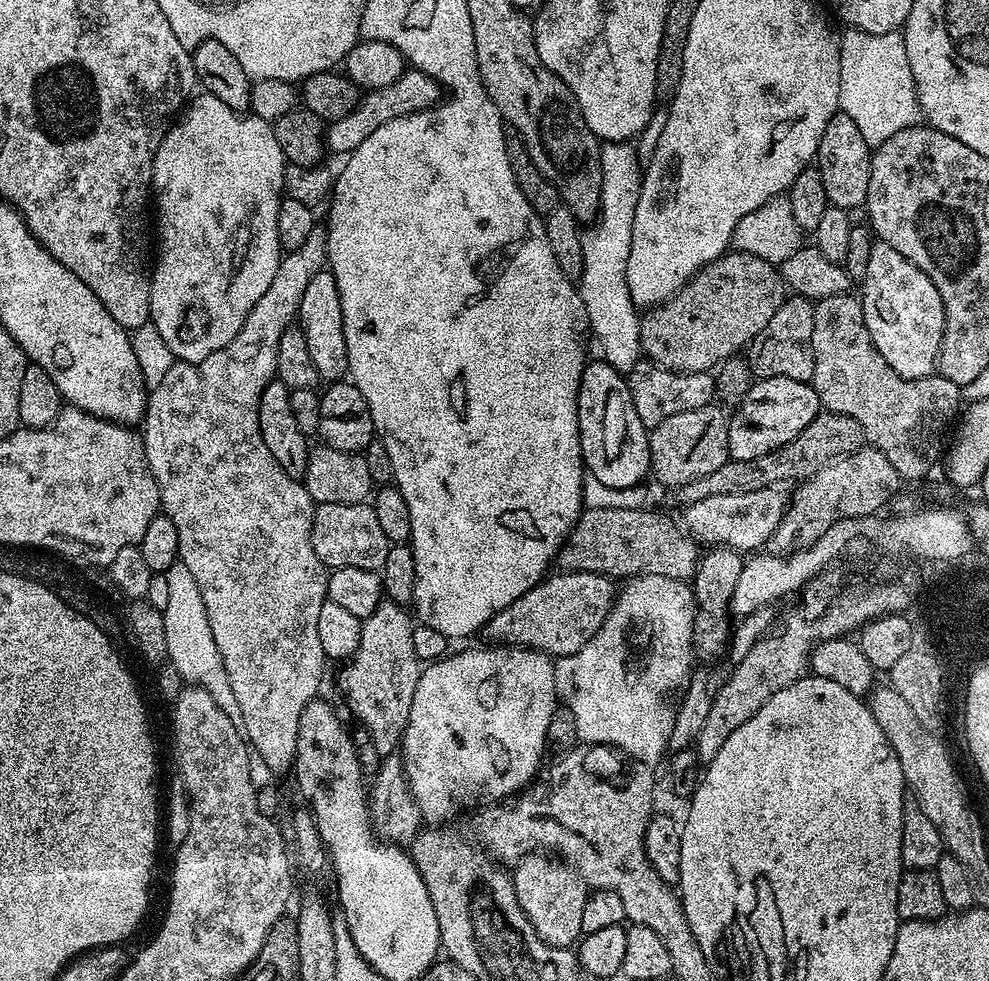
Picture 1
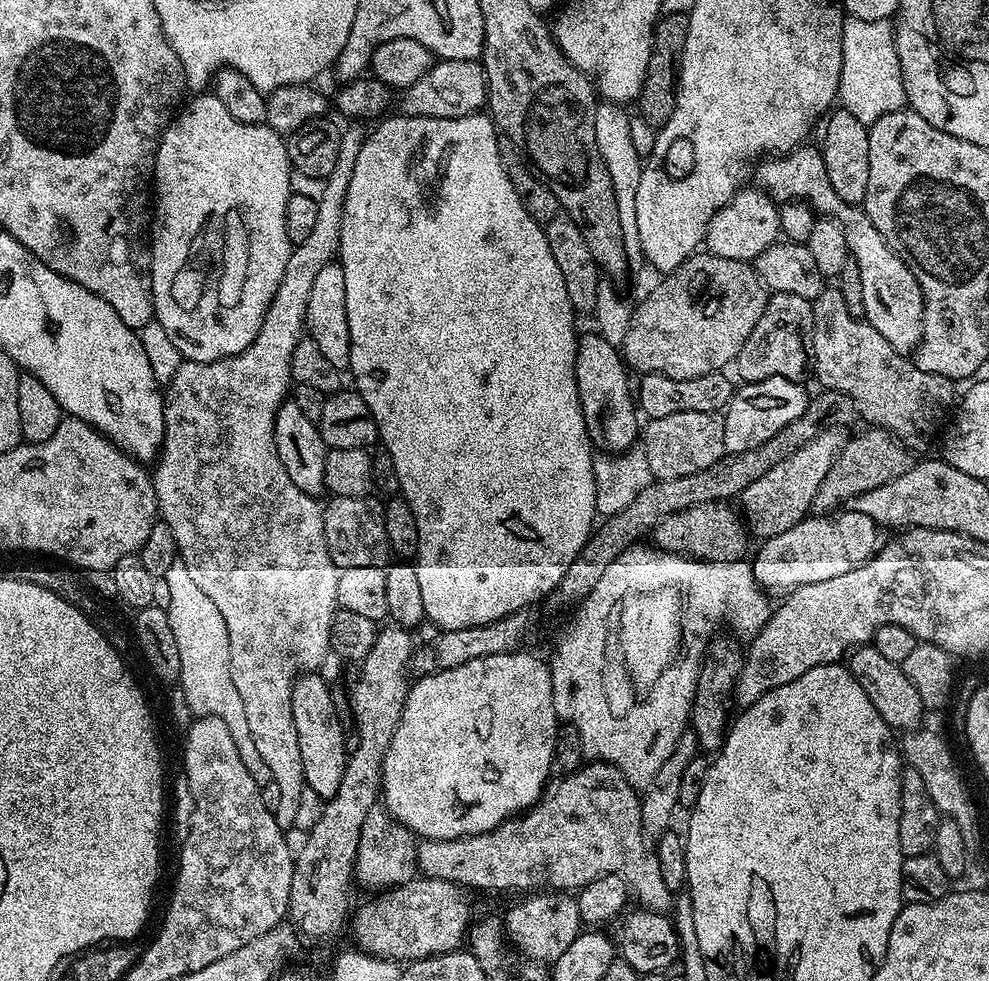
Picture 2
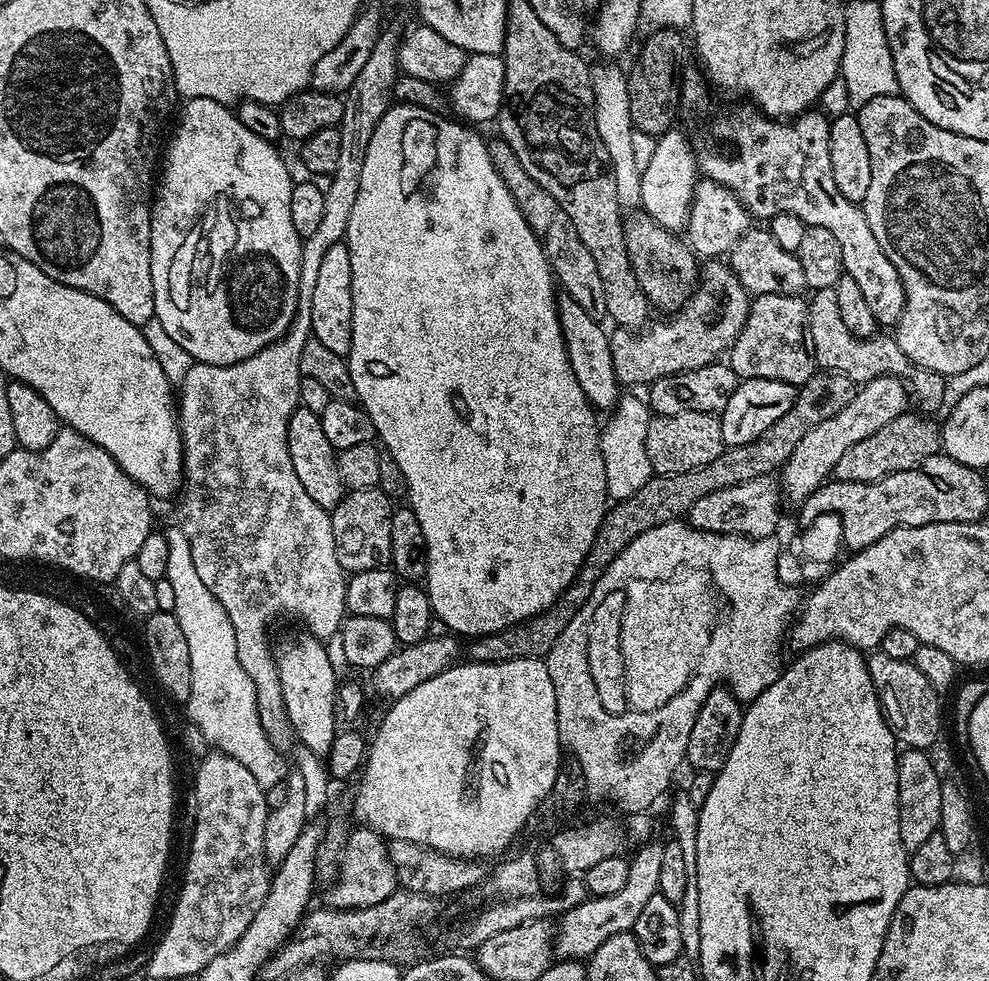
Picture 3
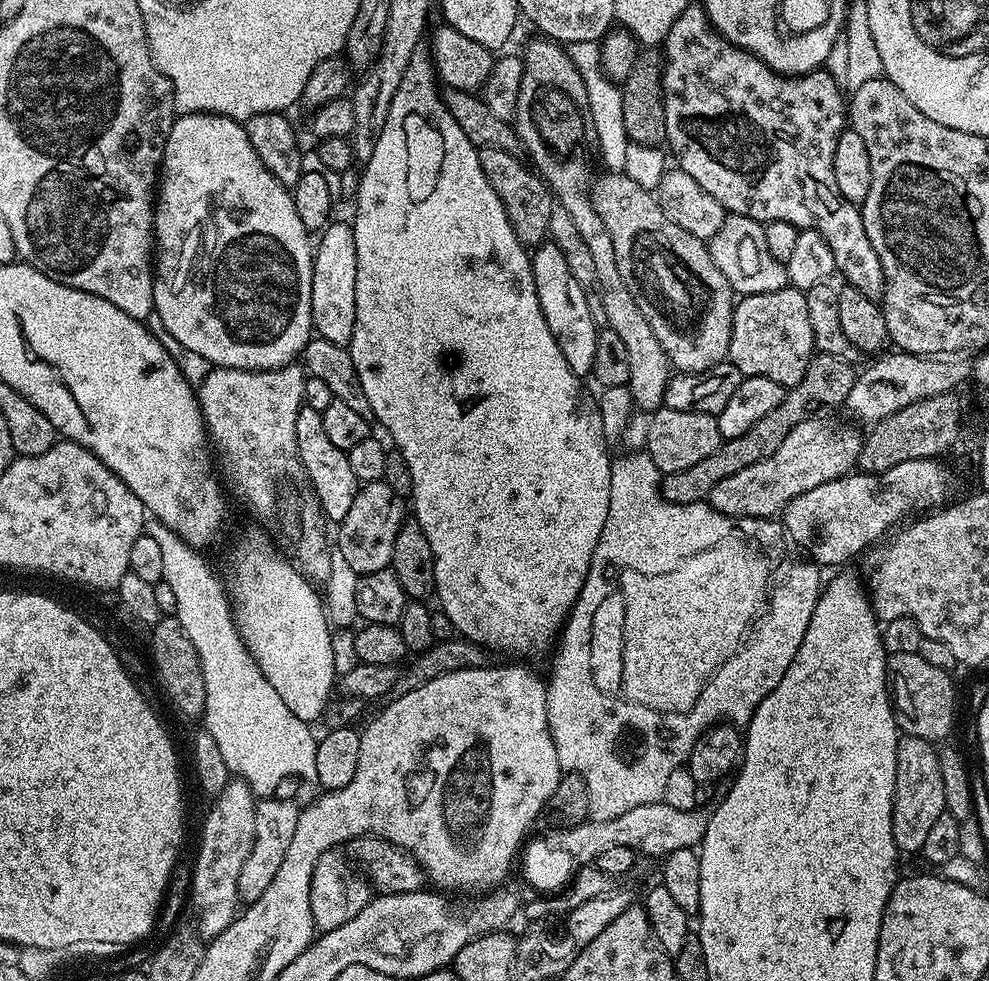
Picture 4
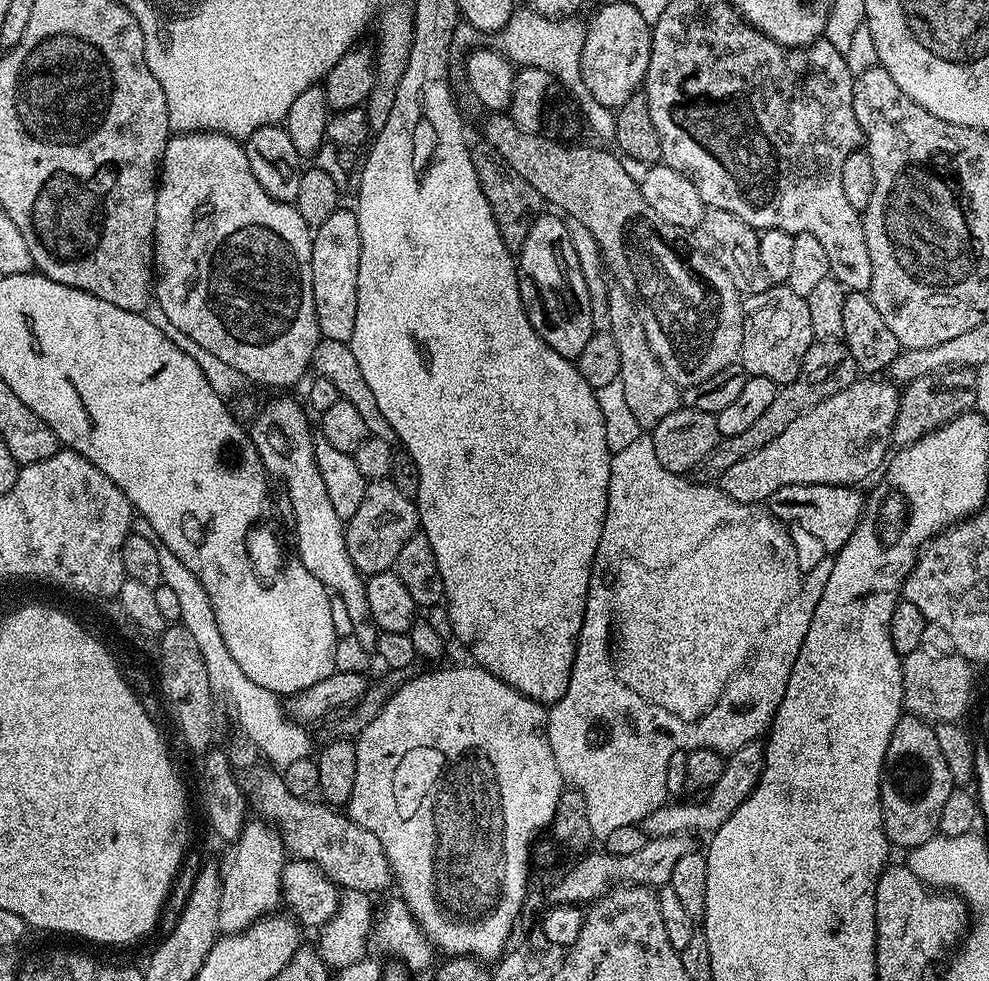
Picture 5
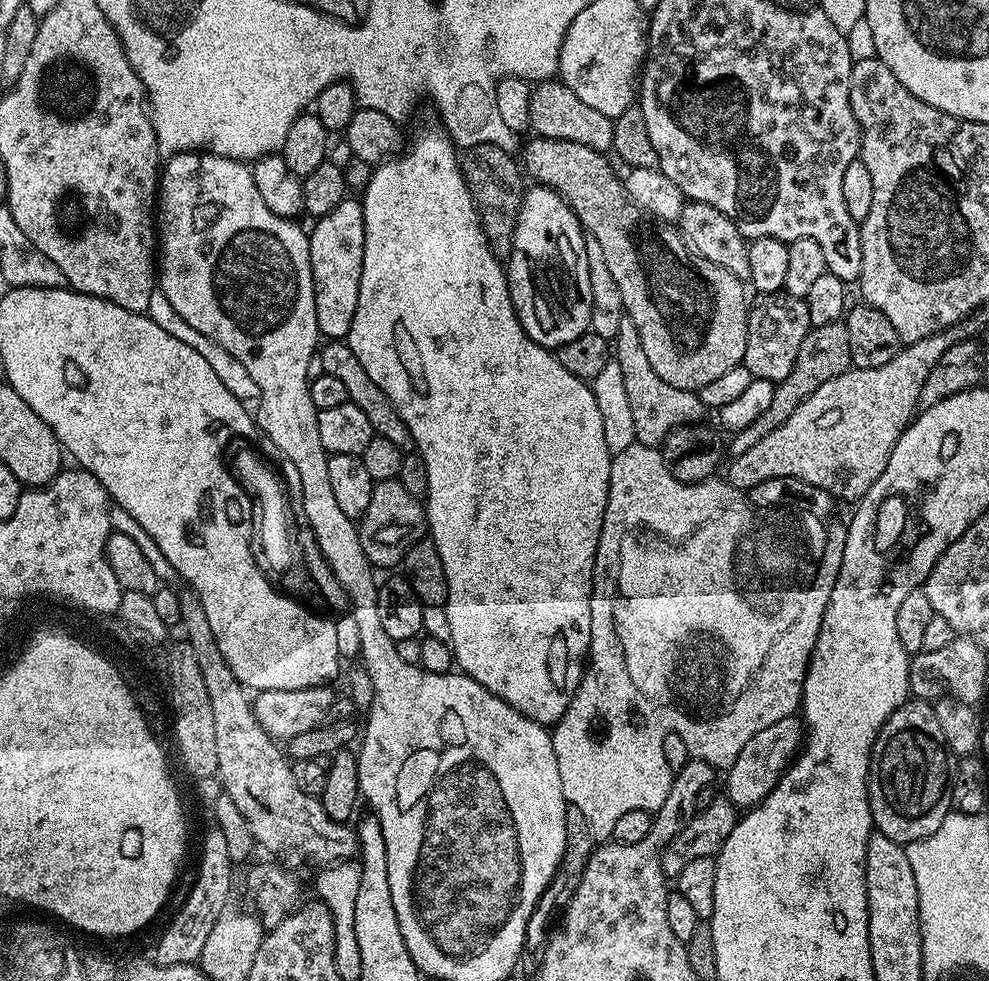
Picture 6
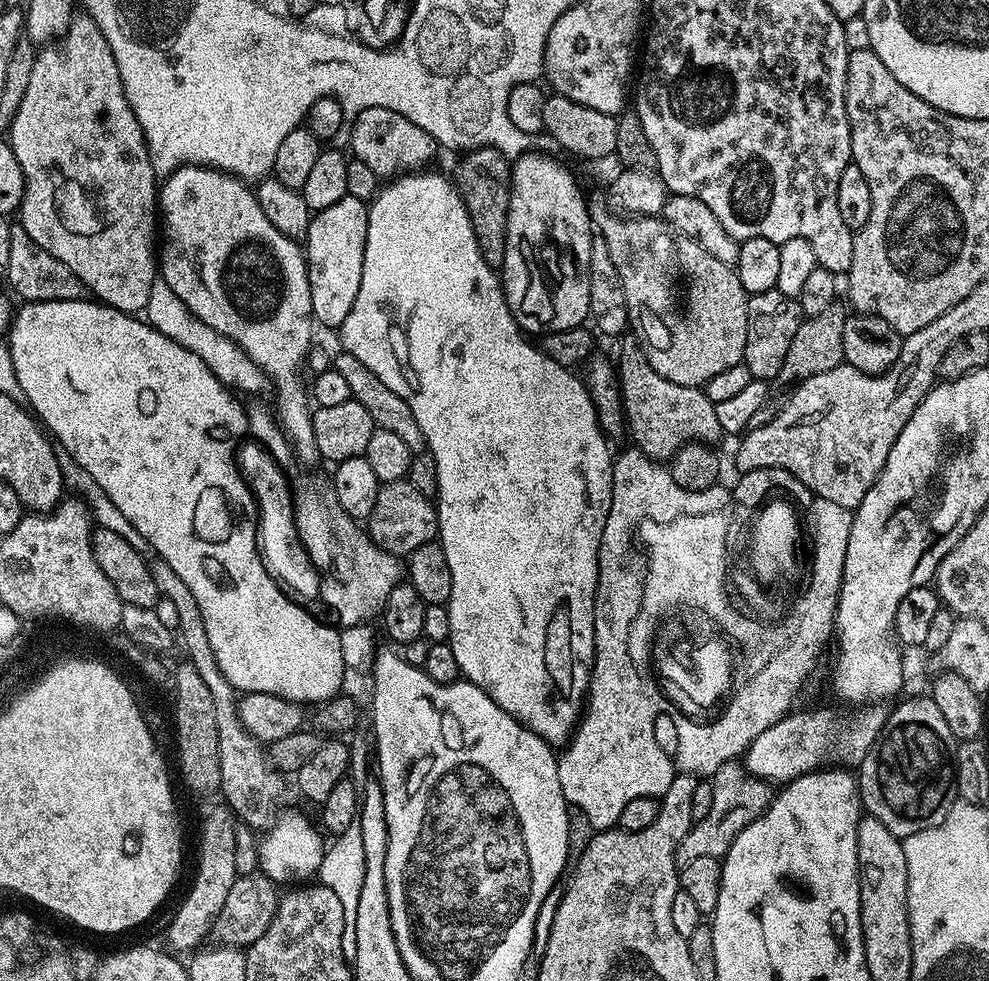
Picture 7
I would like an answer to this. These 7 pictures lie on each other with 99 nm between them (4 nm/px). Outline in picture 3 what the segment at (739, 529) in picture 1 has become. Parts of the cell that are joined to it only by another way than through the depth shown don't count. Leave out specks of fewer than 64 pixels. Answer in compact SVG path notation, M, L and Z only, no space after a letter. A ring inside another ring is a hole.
M879 376L869 384L859 385L855 398L849 404L842 406L842 410L838 410L838 414L826 418L826 422L818 422L818 426L814 426L814 430L809 430L803 436L802 442L798 442L798 446L794 446L794 454L790 454L790 458L784 463L782 469L782 477L784 476L782 492L787 503L789 500L793 506L803 504L835 473L838 458L842 458L842 454L846 454L846 450L850 450L850 446L862 442L862 438L870 438L870 434L874 434L874 430L882 430L882 426L886 426L886 422L894 422L894 418L905 415L909 411L908 396L910 400L910 392L905 381L898 376Z

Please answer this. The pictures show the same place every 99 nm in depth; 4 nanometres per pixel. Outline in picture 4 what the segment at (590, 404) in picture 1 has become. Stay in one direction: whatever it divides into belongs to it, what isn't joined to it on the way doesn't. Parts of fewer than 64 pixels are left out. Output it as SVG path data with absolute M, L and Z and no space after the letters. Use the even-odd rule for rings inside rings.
M545 242L531 253L534 270L534 286L538 290L538 302L542 306L542 314L546 318L546 326L554 333L554 342L558 342L558 350L562 350L562 358L570 362L570 370L584 378L591 373L594 366L594 348L598 325L590 318L590 306L586 306L586 294L582 294L582 286L570 274L570 266L566 266L566 254L556 244Z

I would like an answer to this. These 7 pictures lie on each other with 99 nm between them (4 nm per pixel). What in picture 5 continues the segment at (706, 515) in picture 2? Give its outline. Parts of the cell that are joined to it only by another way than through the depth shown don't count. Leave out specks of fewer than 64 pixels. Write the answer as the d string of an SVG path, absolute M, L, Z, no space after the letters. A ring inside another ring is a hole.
M857 378L846 390L826 398L826 402L818 402L802 418L794 418L774 442L730 466L720 476L719 488L743 504L763 505L782 486L829 484L850 488L863 485L863 480L872 475L875 477L890 456L888 448L901 393L895 383L880 379L884 378Z

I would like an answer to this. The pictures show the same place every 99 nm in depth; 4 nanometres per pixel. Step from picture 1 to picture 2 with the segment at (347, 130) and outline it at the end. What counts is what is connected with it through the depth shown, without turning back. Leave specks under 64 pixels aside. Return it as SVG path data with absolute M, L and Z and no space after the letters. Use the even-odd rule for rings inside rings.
M440 60L418 82L403 89L398 100L398 112L402 116L426 118L462 118L475 116L487 105L488 83L484 65L480 60Z

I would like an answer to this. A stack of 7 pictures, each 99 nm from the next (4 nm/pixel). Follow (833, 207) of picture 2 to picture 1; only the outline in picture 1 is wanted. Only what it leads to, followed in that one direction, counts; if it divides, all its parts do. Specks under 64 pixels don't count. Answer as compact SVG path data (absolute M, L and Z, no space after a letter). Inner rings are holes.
M876 242L866 262L862 287L864 293L859 293L858 299L864 308L866 330L870 330L878 354L886 358L886 366L907 380L933 375L944 337L944 307L938 286L914 262L902 258L894 246Z

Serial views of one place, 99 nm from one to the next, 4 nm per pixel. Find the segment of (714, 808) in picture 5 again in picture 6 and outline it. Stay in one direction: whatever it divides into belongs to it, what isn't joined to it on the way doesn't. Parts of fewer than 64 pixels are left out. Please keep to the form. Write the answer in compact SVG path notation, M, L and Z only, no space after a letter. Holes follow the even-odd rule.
M784 716L782 722L774 722L774 726L766 726L766 730L755 734L742 747L742 752L734 759L732 767L727 769L727 799L740 810L747 810L765 800L788 769L788 765L797 759L805 735L806 729L796 716Z

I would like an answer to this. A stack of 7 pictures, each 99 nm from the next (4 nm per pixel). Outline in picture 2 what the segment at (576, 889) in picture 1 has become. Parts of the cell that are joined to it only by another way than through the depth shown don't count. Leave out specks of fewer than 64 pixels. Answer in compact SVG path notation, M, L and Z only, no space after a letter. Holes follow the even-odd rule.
M548 890L543 894L525 896L528 897L521 904L514 905L505 916L502 916L506 935L509 941L529 960L537 962L557 960L570 947L570 942L578 938L582 930L576 901L564 890Z

